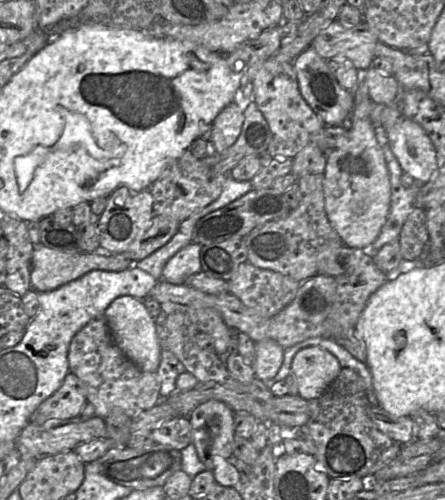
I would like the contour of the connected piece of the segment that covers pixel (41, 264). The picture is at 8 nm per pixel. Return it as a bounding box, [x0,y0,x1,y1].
[31,244,133,292]

